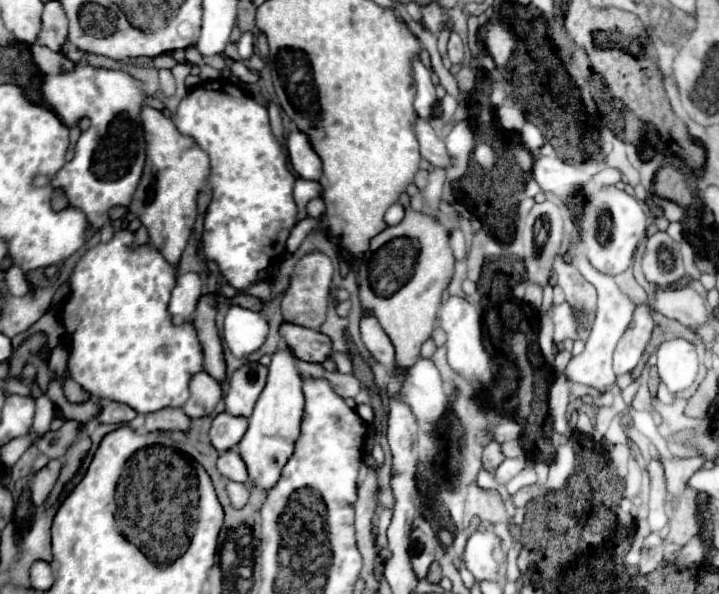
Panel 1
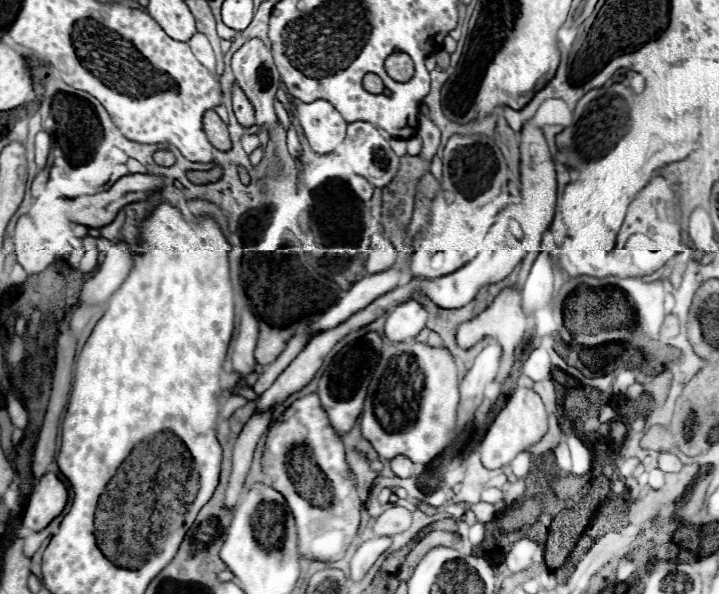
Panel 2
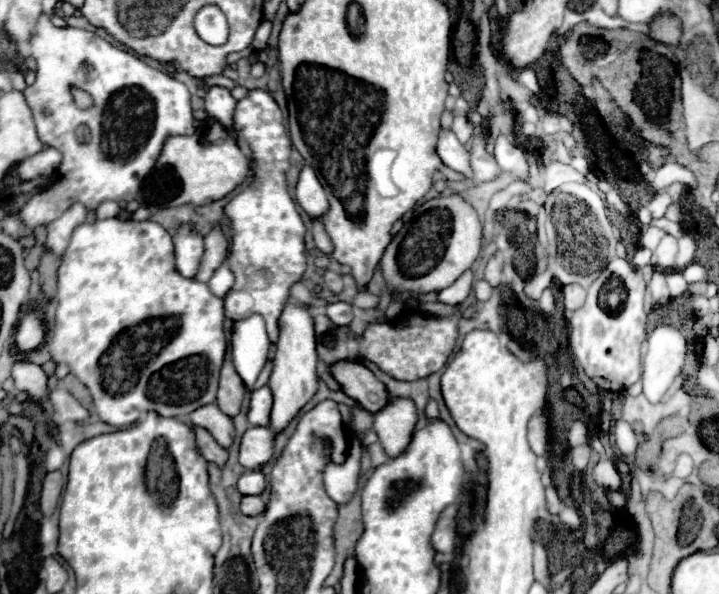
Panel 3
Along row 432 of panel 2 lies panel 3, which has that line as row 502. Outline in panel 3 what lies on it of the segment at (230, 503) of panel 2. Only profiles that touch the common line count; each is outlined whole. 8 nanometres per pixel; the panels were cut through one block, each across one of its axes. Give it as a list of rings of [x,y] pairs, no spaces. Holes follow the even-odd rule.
[[[244,496],[240,502],[240,510],[246,516],[258,516],[262,514],[266,508],[266,504],[260,500],[260,496]]]

